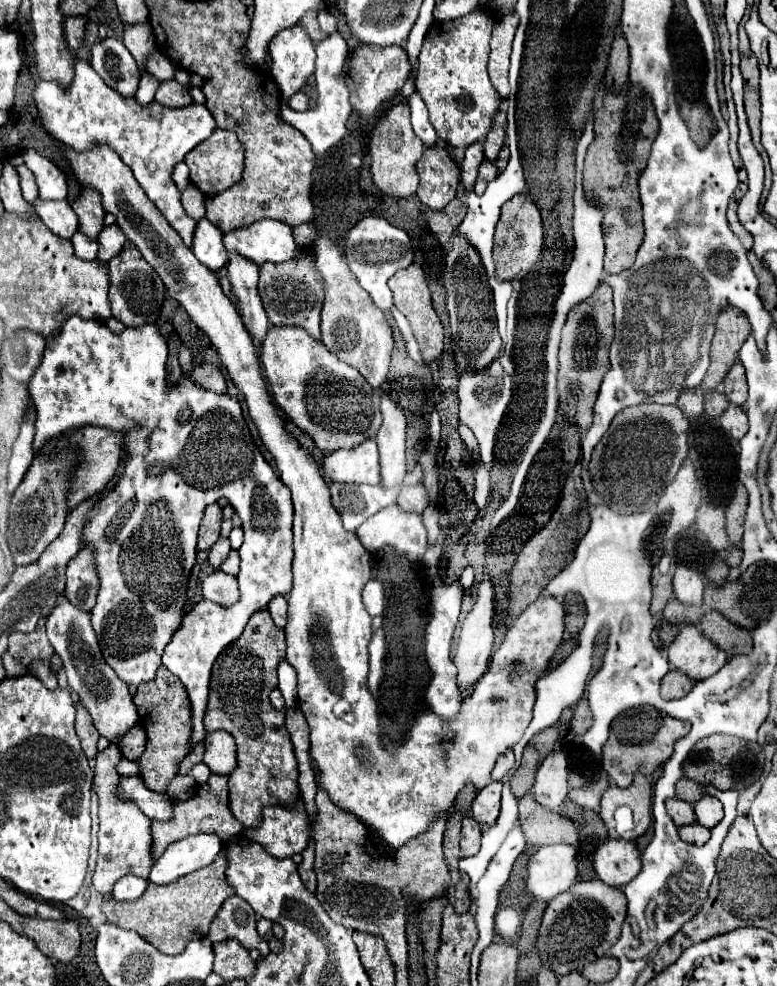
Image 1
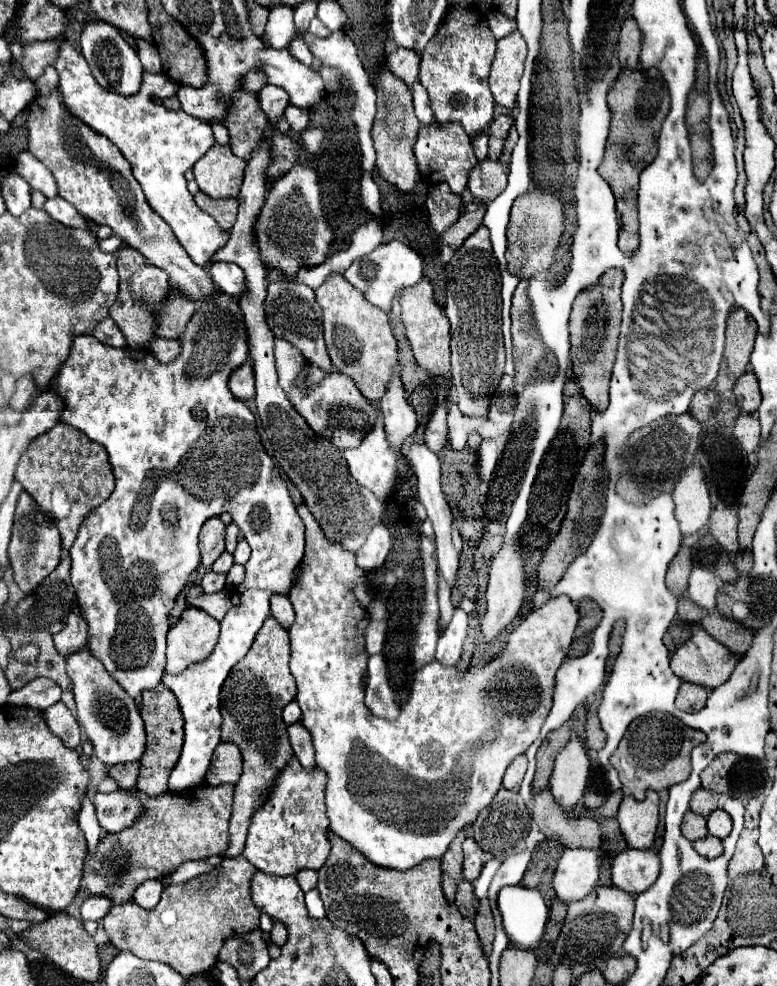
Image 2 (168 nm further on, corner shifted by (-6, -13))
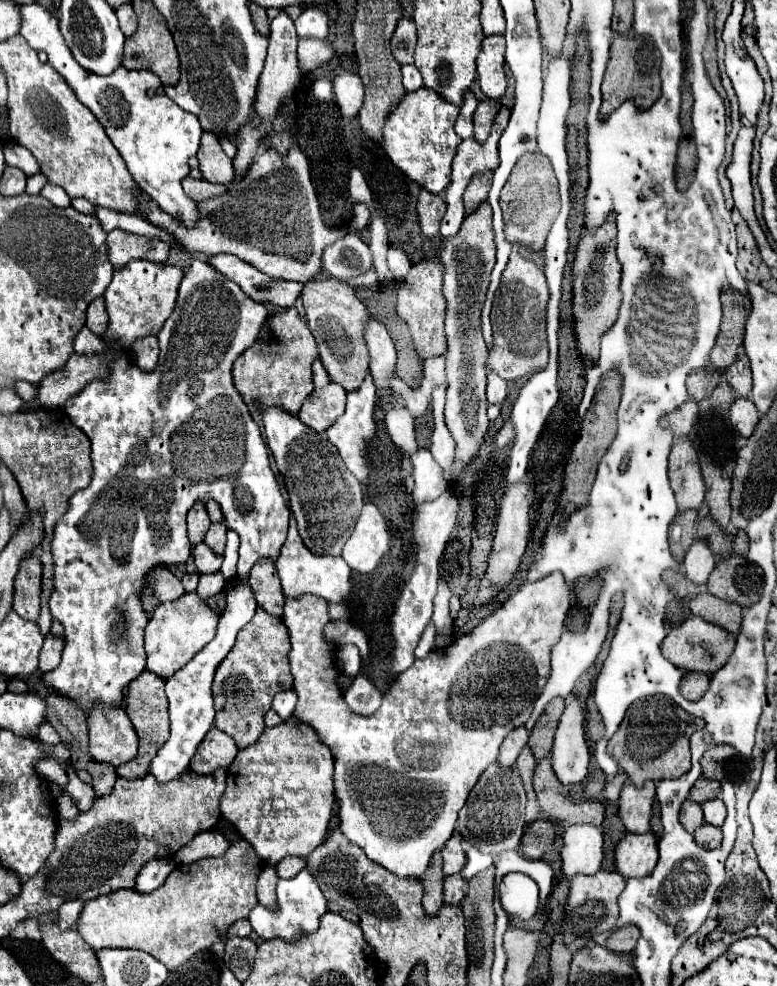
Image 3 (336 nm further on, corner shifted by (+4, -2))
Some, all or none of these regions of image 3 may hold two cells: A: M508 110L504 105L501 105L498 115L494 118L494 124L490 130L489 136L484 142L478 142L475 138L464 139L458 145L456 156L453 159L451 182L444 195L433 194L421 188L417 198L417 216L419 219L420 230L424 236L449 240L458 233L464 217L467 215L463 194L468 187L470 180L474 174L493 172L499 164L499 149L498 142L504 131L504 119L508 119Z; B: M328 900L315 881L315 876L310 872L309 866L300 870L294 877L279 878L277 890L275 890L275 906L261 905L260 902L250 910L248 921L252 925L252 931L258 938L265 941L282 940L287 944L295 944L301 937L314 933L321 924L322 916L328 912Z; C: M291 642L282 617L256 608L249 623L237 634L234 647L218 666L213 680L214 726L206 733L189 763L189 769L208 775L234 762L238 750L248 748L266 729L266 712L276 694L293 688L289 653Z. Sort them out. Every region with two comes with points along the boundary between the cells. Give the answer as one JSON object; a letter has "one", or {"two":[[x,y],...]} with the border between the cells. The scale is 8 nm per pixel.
{"A":{"two":[[444,195],[446,210],[439,221],[439,236]]},"B":"one","C":{"two":[[214,726],[225,732],[234,741],[238,749]]}}

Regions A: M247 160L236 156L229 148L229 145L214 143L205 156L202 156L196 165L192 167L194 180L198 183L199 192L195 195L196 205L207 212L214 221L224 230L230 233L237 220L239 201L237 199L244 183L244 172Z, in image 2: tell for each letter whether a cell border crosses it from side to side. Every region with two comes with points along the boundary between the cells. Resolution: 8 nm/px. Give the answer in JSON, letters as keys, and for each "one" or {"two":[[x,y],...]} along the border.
{"A":{"two":[[199,191],[215,198],[236,198]]}}

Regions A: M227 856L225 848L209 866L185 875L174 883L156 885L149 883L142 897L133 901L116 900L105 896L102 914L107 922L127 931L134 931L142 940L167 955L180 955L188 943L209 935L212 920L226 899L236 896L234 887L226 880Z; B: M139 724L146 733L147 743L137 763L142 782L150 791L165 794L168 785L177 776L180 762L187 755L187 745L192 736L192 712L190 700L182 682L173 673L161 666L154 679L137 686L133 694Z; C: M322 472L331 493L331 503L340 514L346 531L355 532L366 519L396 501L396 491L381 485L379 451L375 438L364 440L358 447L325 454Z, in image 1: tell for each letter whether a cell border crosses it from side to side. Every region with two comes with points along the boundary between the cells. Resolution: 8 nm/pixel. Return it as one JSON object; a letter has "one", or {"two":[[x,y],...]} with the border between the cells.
{"A":"one","B":"one","C":{"two":[[326,479],[331,479],[335,482],[380,484]]}}

